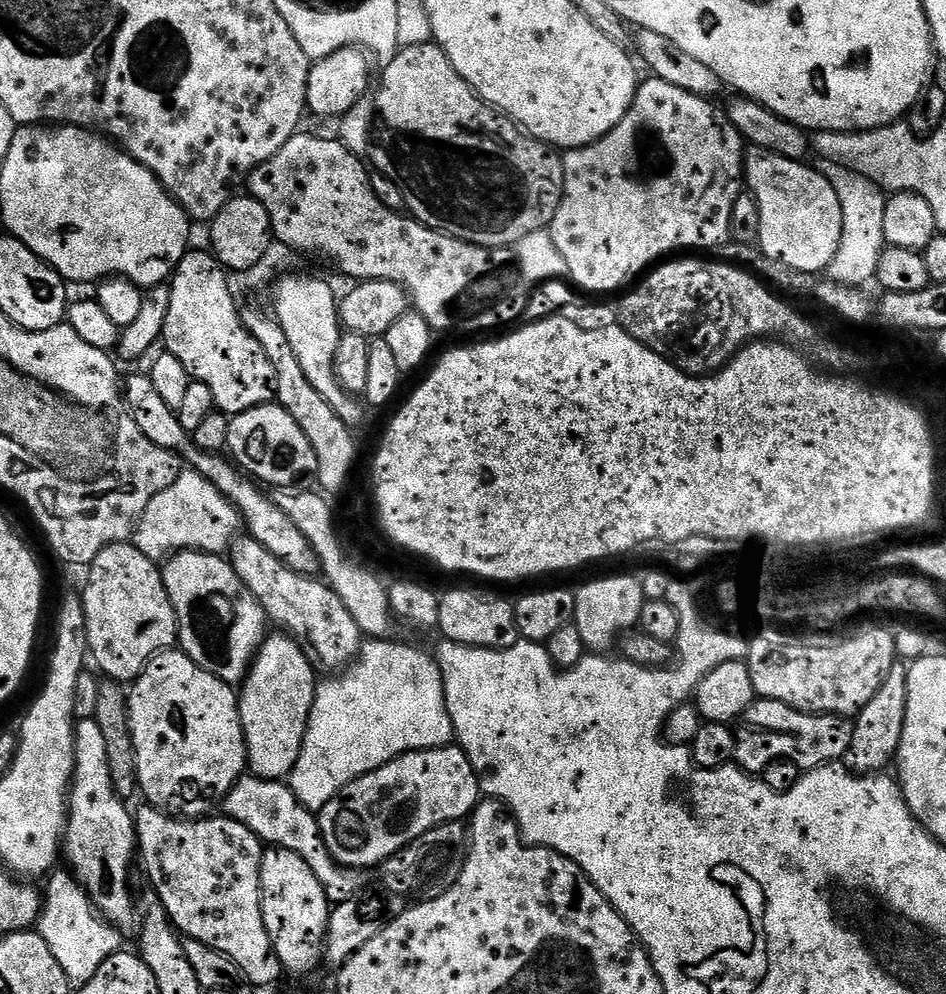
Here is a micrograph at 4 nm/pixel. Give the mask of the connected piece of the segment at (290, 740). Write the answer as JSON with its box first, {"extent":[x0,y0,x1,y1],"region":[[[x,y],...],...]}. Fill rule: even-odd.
{"extent":[238,634,318,780],"region":[[[287,634],[276,635],[280,636],[265,635],[238,692],[240,721],[248,747],[247,767],[251,775],[261,776],[263,780],[291,777],[298,754],[304,748],[304,735],[318,683],[316,669],[296,641]]]}

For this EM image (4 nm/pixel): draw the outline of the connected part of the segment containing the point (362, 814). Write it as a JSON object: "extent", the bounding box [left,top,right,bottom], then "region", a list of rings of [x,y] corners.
{"extent":[318,747,481,870],"region":[[[460,747],[424,748],[421,752],[404,752],[389,764],[383,764],[378,770],[350,782],[333,800],[326,802],[326,806],[318,814],[320,833],[326,842],[326,850],[330,850],[330,854],[342,868],[369,870],[375,864],[376,867],[383,865],[385,860],[393,859],[409,846],[423,841],[436,827],[471,817],[481,799],[480,783],[474,774],[474,766],[470,766],[470,758],[466,758]]]}

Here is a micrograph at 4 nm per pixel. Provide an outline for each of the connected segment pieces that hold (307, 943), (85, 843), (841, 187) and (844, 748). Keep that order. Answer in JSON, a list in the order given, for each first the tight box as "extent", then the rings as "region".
[{"extent":[260,847,330,976],"region":[[[265,847],[260,871],[262,918],[266,922],[272,951],[280,959],[280,967],[292,976],[308,976],[325,959],[330,905],[322,882],[314,878],[314,870],[306,866],[294,850]]]},{"extent":[62,718,138,930],"region":[[[93,718],[91,720],[80,720],[74,728],[76,734],[76,765],[72,771],[72,787],[68,793],[68,822],[66,825],[66,831],[64,833],[64,839],[62,841],[62,856],[63,859],[68,859],[67,867],[70,869],[76,881],[80,883],[81,888],[88,895],[88,899],[92,901],[92,905],[96,908],[96,911],[117,930],[125,930],[124,928],[135,929],[138,924],[138,904],[134,899],[134,892],[132,896],[132,888],[128,885],[128,875],[132,872],[132,860],[134,864],[134,857],[138,852],[138,845],[136,843],[136,822],[133,813],[128,812],[128,808],[125,801],[114,790],[114,786],[110,782],[110,762],[106,762],[106,738],[102,735],[102,729],[98,727],[98,722]]]},{"extent":[818,160,886,289],"region":[[[820,160],[818,171],[834,186],[834,194],[838,194],[838,202],[842,202],[842,242],[838,242],[838,254],[834,254],[828,263],[826,276],[829,281],[844,284],[846,287],[863,289],[876,279],[878,258],[884,253],[884,231],[882,218],[886,215],[886,193],[870,178],[858,174],[854,170],[846,170],[829,160]]]},{"extent":[734,698,854,774],"region":[[[758,698],[735,721],[734,731],[735,763],[749,774],[760,774],[775,760],[791,760],[802,770],[843,761],[850,750],[850,738],[854,738],[854,723],[846,716],[813,716],[811,712],[799,712],[786,706],[786,702]]]}]

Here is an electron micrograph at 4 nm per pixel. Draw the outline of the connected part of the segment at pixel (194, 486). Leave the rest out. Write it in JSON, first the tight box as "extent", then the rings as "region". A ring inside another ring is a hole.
{"extent":[134,470,241,562],"region":[[[181,470],[178,478],[162,490],[162,494],[154,494],[150,506],[142,514],[136,524],[134,543],[146,558],[163,562],[173,552],[214,552],[224,554],[232,547],[232,541],[241,531],[240,515],[221,492],[202,474],[191,470]]]}

